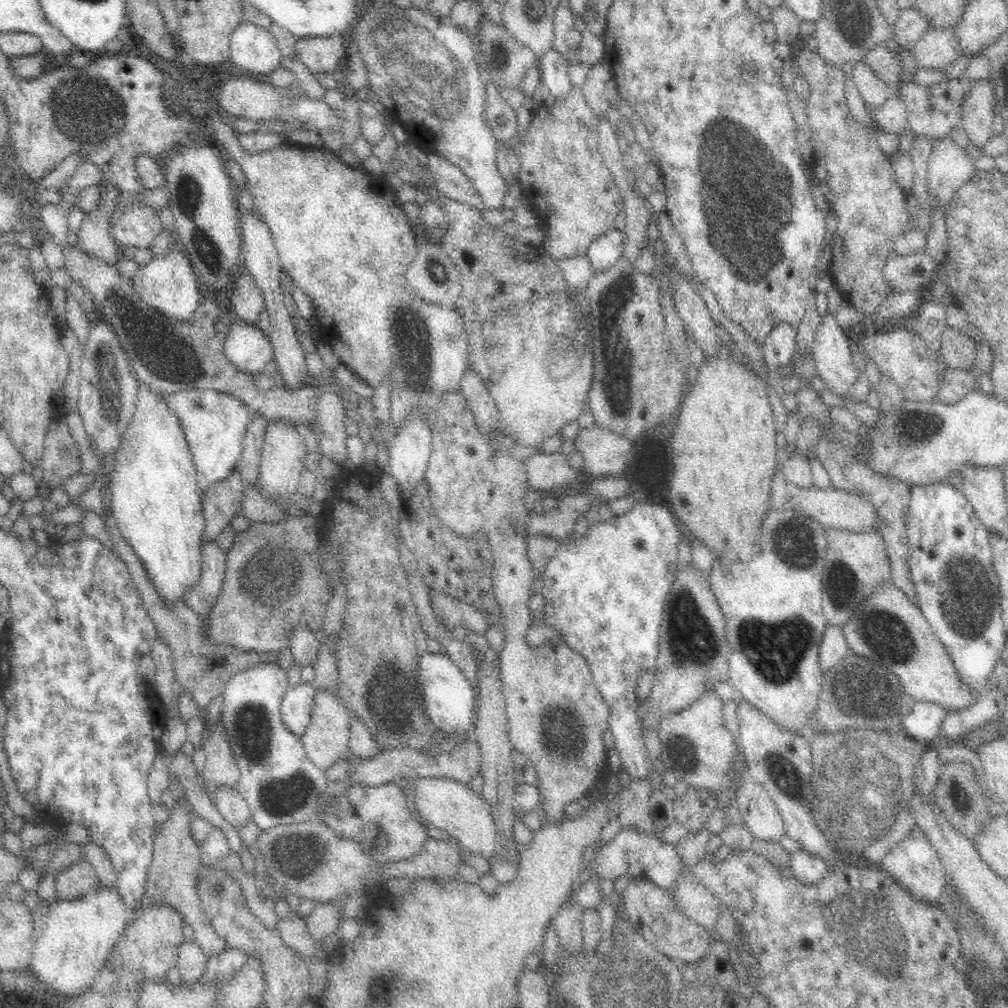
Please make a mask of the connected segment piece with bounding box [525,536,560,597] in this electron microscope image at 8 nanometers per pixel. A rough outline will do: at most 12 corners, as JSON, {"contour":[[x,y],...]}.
{"contour":[[531,537],[526,544],[526,558],[535,579],[530,597],[544,586],[547,562],[555,556],[560,542],[546,537]]}

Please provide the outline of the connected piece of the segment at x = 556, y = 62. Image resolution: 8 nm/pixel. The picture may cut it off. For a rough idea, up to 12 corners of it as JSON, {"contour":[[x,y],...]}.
{"contour":[[556,50],[539,58],[540,80],[554,102],[572,90],[569,67]]}

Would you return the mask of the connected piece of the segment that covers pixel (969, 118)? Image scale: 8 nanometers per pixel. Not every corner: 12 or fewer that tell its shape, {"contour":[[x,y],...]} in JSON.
{"contour":[[970,81],[959,104],[972,145],[992,136],[993,84]]}

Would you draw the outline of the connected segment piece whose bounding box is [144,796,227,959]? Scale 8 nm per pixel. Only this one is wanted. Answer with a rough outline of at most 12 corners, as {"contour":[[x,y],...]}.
{"contour":[[185,800],[155,834],[144,895],[162,895],[210,959],[227,946],[195,891],[202,867]]}

